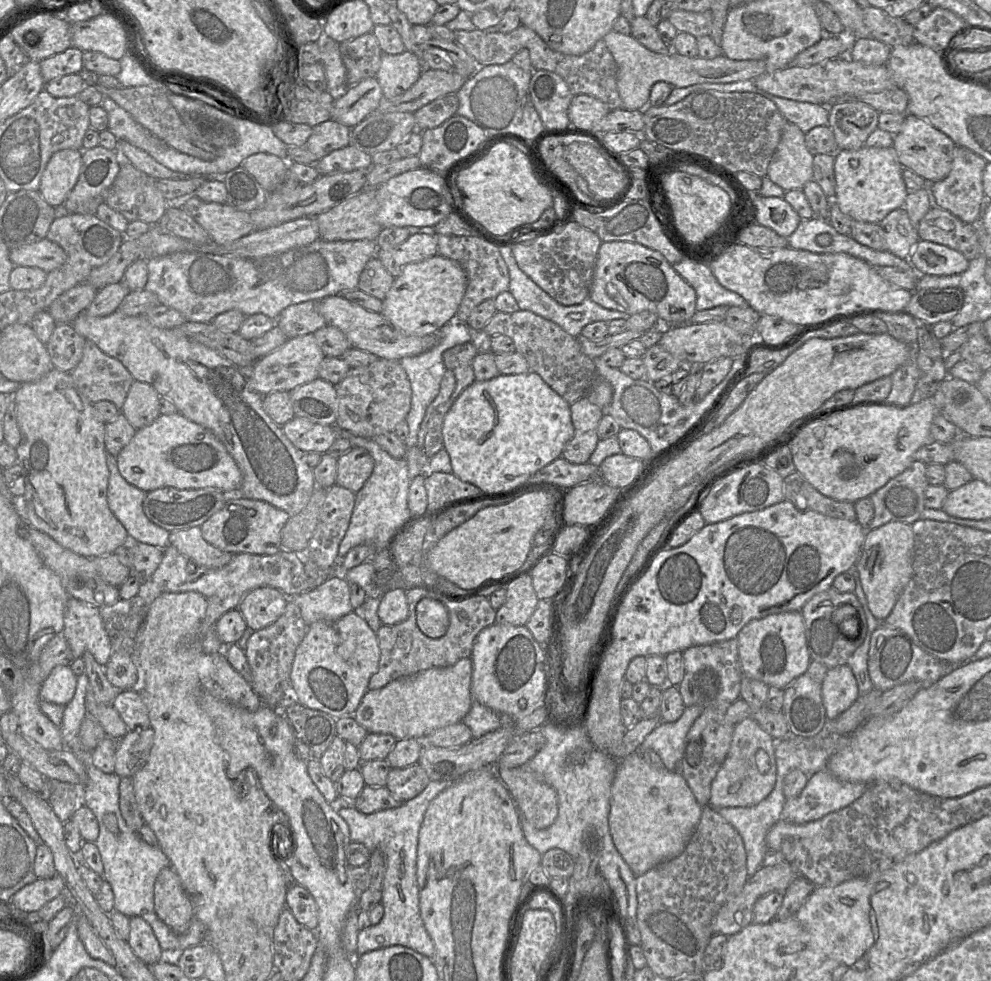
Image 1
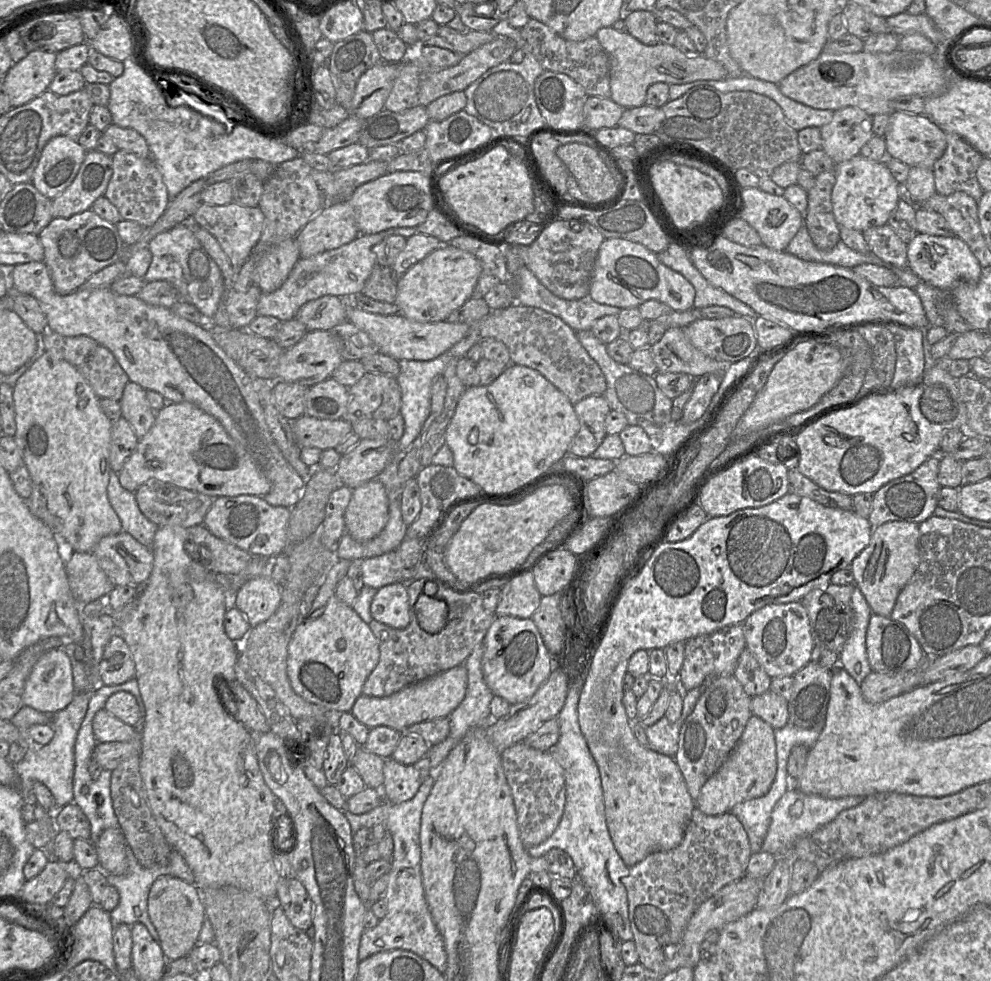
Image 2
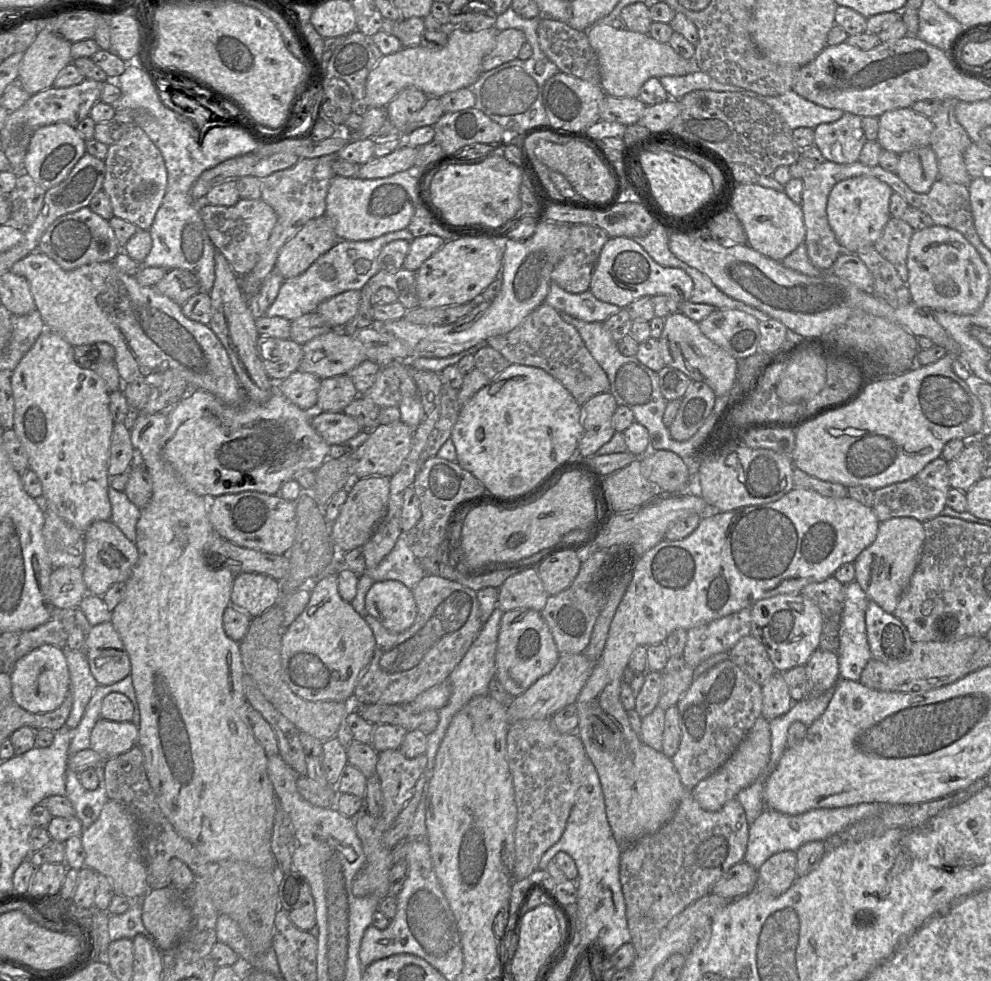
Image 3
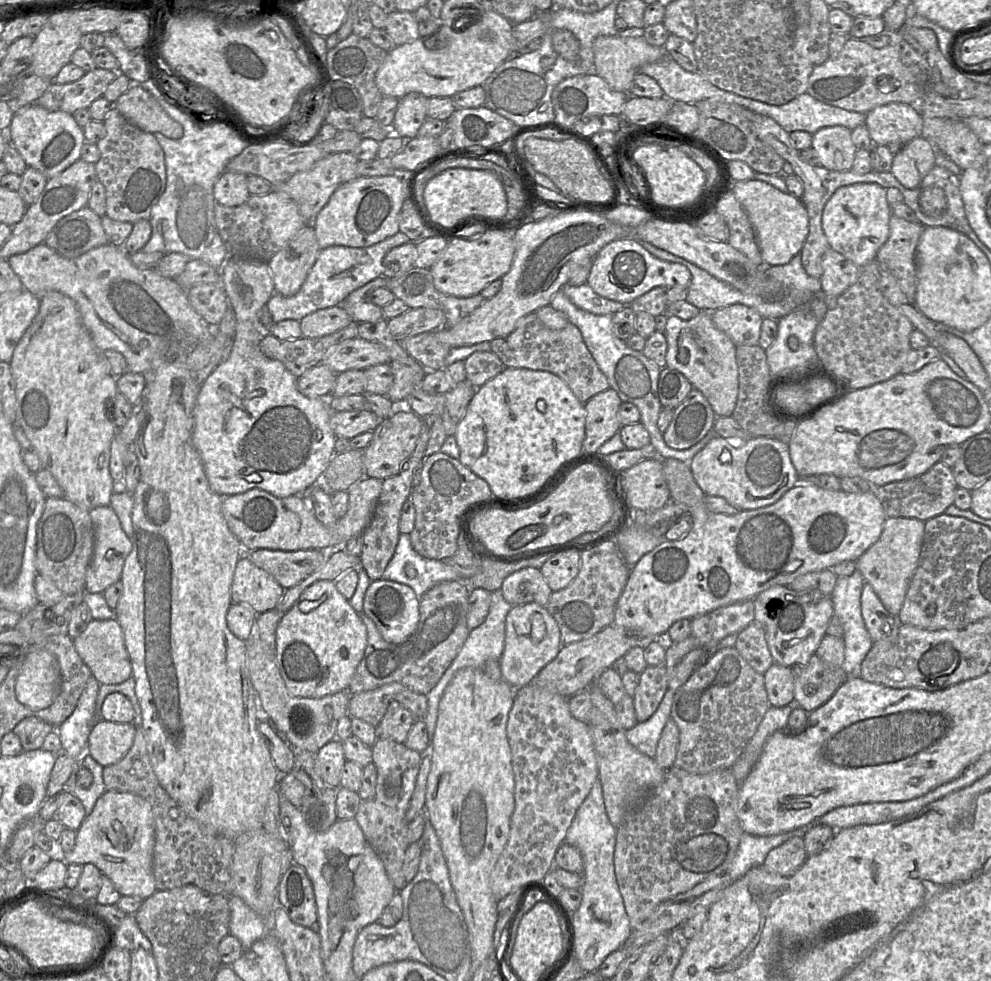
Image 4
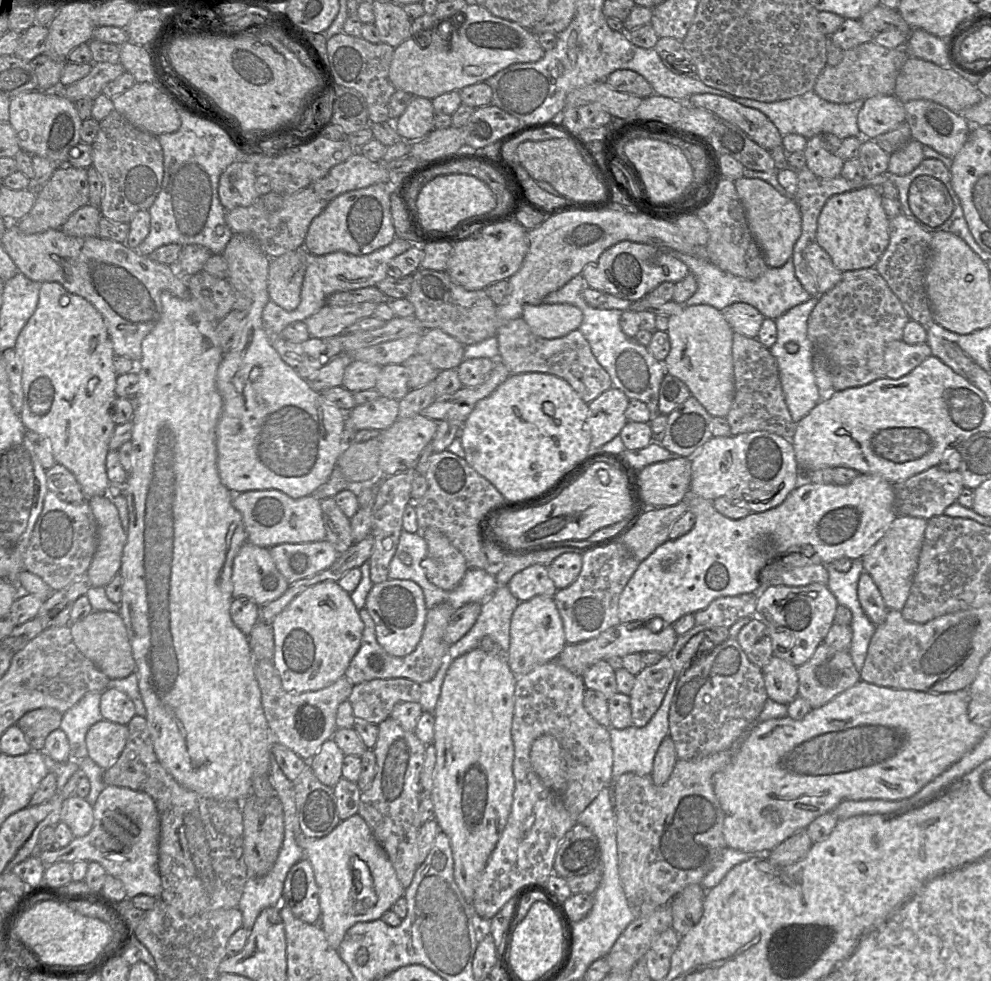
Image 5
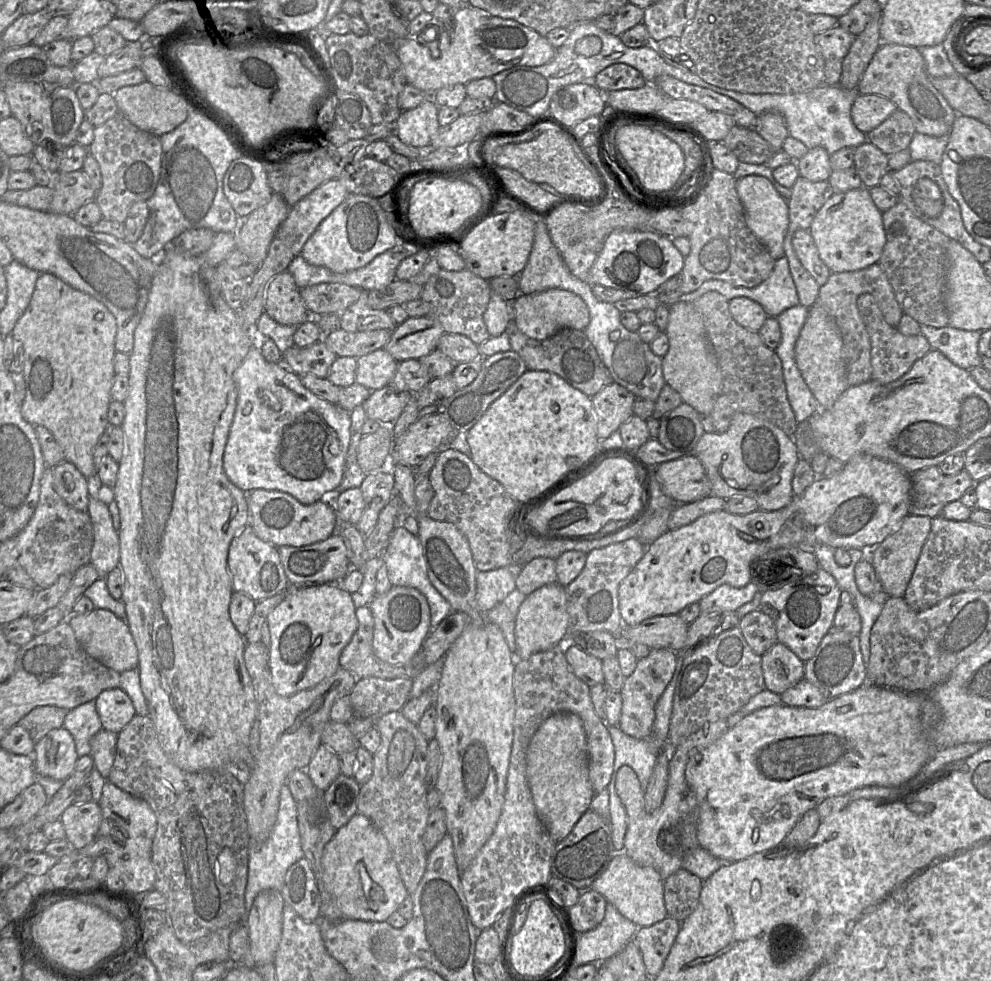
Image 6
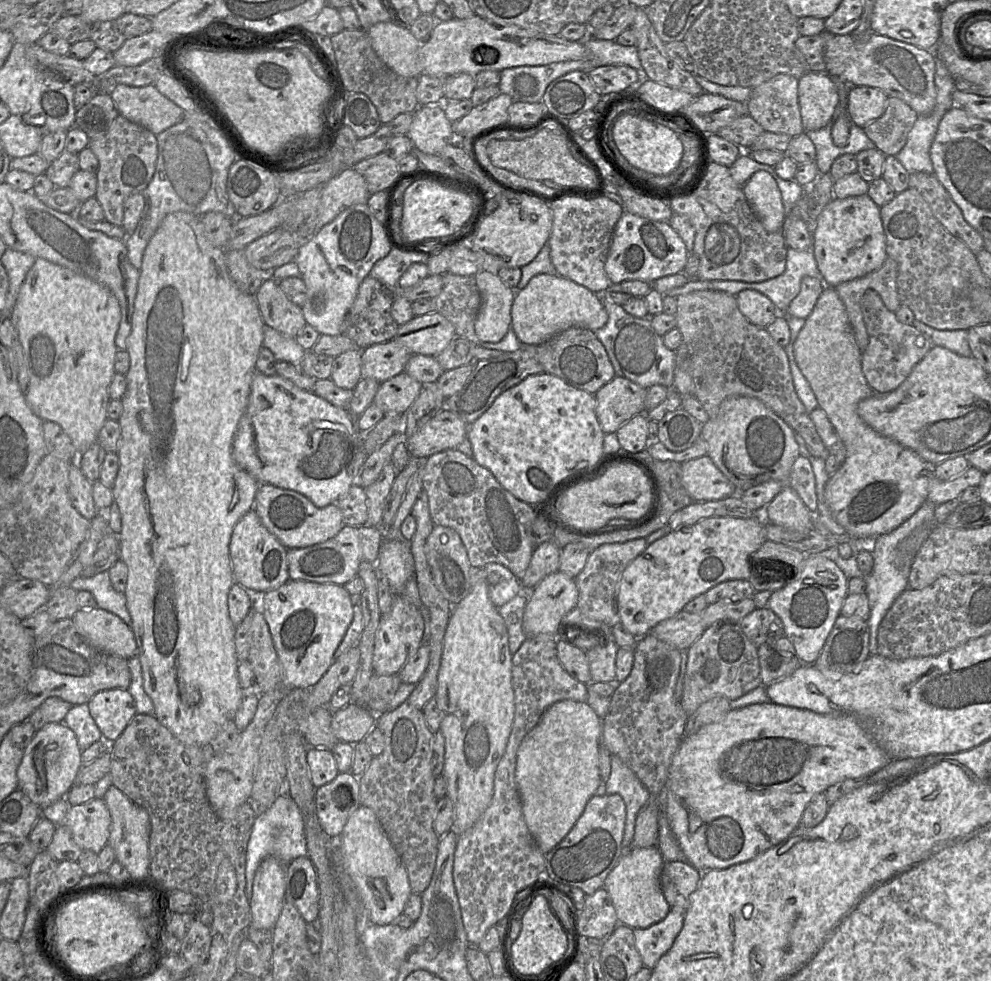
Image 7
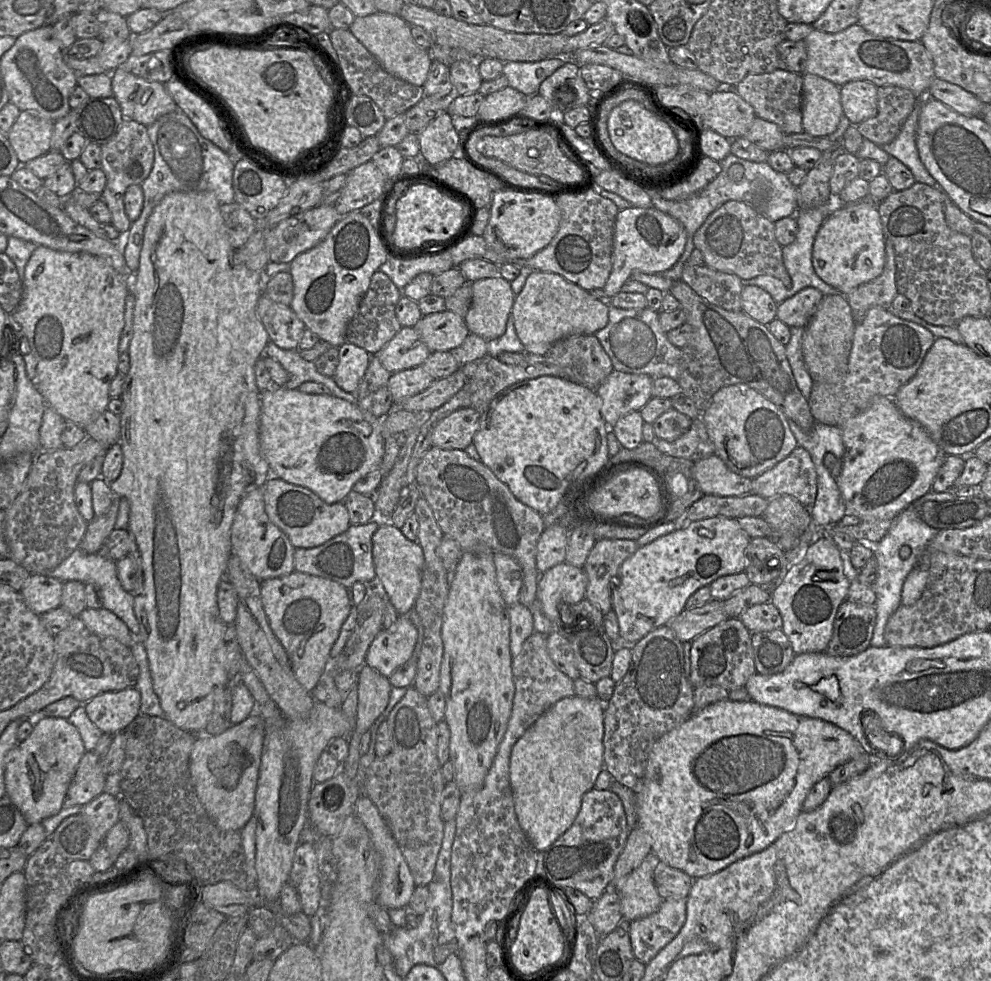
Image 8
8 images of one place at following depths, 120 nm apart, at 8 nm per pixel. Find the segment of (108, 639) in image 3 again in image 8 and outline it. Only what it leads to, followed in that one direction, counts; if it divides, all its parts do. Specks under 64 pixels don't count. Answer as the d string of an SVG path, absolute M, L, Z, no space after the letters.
M85 608L78 617L96 635L115 638L129 647L136 640L127 625L106 608Z

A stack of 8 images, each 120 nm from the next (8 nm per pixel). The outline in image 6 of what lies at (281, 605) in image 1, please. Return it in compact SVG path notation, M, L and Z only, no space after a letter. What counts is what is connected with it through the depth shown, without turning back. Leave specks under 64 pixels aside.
M250 525L240 530L231 542L228 569L233 590L249 595L255 602L286 592L292 587L285 574L278 547L261 540Z

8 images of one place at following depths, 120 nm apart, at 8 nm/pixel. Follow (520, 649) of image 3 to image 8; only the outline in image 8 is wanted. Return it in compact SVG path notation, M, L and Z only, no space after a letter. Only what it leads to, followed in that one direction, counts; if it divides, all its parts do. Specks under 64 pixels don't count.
M562 562L541 573L536 598L550 621L560 620L558 605L577 604L585 598L588 579L583 567Z

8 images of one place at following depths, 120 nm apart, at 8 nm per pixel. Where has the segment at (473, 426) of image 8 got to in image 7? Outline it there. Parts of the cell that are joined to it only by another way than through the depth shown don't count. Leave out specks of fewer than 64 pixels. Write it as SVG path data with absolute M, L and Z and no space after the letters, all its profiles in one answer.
M442 409L407 439L407 451L413 457L427 459L435 453L457 449L468 437L468 426L452 411Z

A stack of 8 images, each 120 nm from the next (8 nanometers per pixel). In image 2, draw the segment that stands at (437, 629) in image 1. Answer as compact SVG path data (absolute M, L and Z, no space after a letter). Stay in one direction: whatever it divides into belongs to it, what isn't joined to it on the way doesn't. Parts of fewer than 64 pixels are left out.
M422 592L414 607L419 626L426 632L438 633L445 626L448 606L444 600Z

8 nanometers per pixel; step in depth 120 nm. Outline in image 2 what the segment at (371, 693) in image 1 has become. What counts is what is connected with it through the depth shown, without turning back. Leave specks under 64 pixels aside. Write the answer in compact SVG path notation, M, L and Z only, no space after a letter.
M461 664L413 683L387 697L360 695L350 712L369 729L376 726L387 726L401 733L406 733L406 729L413 724L448 717L463 701L467 682L467 669L464 664Z

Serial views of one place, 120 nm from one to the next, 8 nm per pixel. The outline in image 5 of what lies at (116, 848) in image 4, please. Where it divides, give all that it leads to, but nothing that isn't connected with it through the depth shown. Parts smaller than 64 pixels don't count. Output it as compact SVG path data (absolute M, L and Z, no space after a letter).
M106 785L93 806L94 823L90 832L83 837L75 837L67 846L57 851L38 851L36 854L45 866L54 863L75 861L98 862L107 874L119 879L128 899L137 895L160 897L161 877L158 867L160 840L160 818L154 800L146 793L130 788Z

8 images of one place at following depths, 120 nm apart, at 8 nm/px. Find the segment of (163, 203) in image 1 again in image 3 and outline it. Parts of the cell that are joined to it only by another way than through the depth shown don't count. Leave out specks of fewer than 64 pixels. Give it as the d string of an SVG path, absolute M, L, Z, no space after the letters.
M119 112L114 120L123 126L123 134L108 148L102 190L110 197L114 216L134 223L138 229L149 231L166 193L165 162L160 150L139 126L127 122Z

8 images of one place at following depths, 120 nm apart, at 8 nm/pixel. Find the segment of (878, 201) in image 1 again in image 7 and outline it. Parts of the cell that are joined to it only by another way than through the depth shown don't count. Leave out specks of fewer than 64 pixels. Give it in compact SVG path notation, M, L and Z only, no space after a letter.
M868 194L833 198L823 208L813 226L812 245L817 268L826 286L836 287L842 282L878 270L887 259L880 207Z

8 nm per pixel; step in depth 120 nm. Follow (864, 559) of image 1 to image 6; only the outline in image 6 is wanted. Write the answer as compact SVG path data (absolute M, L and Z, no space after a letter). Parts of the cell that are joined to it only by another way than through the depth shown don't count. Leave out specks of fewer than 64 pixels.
M908 515L897 529L877 545L869 557L866 557L876 572L882 590L889 597L904 597L923 545L929 535L931 520L927 516Z

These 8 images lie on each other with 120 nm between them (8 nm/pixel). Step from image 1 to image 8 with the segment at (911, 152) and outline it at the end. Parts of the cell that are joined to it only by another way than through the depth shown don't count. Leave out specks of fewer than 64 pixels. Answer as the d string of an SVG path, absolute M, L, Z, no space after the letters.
M854 80L840 87L844 115L853 125L875 117L878 112L878 87L870 81Z

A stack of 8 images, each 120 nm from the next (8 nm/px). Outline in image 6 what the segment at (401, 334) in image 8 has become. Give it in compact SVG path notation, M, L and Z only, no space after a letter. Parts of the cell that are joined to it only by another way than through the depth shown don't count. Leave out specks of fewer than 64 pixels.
M384 348L377 349L357 360L355 381L369 390L391 384L399 362Z

